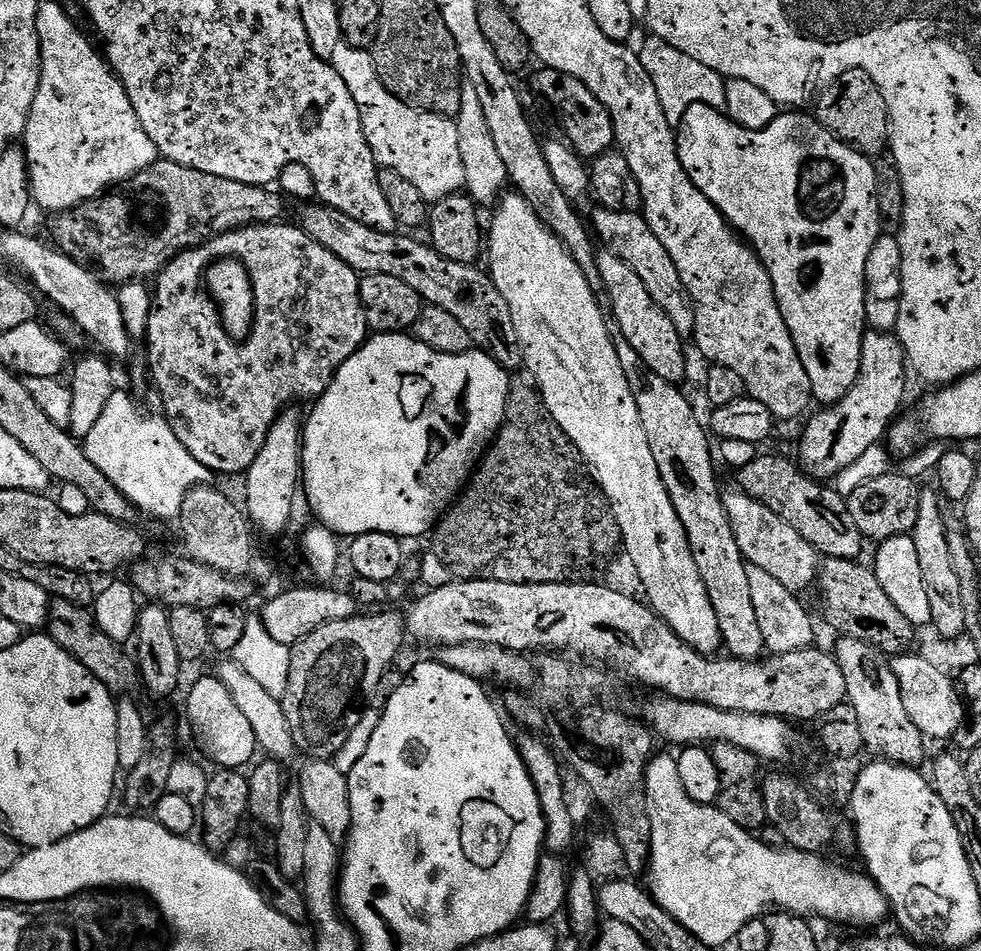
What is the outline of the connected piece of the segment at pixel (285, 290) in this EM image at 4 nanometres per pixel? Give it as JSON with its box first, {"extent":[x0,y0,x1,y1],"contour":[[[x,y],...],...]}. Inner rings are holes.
{"extent":[146,222,370,476],"contour":[[[277,222],[274,224],[249,224],[247,228],[233,228],[227,232],[221,232],[220,235],[207,240],[205,244],[199,244],[197,248],[191,248],[185,252],[179,252],[171,262],[155,277],[154,291],[152,292],[152,309],[150,310],[150,322],[148,323],[148,334],[146,345],[148,344],[148,360],[146,359],[146,368],[150,373],[150,380],[156,383],[156,388],[160,391],[160,404],[162,415],[167,420],[170,430],[186,446],[190,455],[200,463],[203,468],[208,469],[209,473],[225,472],[232,476],[235,472],[239,474],[247,473],[249,466],[258,458],[258,450],[262,448],[262,442],[266,440],[266,434],[270,426],[274,424],[277,416],[285,411],[295,400],[315,401],[330,386],[330,382],[336,376],[338,371],[347,360],[351,358],[356,351],[369,339],[370,329],[364,321],[364,311],[360,301],[360,282],[361,277],[342,258],[330,254],[326,246],[314,242],[295,223]],[[231,258],[240,261],[245,270],[248,271],[248,277],[254,290],[256,299],[256,321],[252,324],[252,332],[248,339],[237,343],[236,356],[212,356],[212,320],[214,324],[214,308],[210,303],[210,297],[206,291],[206,273],[209,264],[221,259]]]}

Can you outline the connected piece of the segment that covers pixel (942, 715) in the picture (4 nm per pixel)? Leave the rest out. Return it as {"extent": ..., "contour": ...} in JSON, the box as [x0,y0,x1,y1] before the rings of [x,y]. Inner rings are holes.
{"extent":[891,654,964,741],"contour":[[[905,654],[891,661],[892,670],[902,692],[902,703],[910,722],[918,726],[920,733],[929,741],[951,741],[964,719],[962,697],[954,683],[953,677],[942,674],[936,667],[930,666],[919,654]]]}

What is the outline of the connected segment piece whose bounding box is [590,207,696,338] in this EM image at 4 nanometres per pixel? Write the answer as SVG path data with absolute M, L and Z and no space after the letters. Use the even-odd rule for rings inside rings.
M597 207L595 211L592 222L590 220L590 228L598 237L599 243L601 240L604 243L601 245L607 251L622 258L622 262L626 262L626 266L630 266L630 270L634 270L634 274L642 278L646 290L650 290L650 298L654 298L654 302L658 302L658 306L666 310L678 334L685 338L691 337L696 330L696 314L692 310L688 293L682 286L682 278L678 278L678 266L674 266L670 254L666 254L666 246L658 242L658 237L654 230L650 230L643 215L640 212L619 212L602 207Z

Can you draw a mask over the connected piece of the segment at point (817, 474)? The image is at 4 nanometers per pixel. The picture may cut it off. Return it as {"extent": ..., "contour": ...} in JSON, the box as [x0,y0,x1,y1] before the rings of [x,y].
{"extent":[800,331,910,482],"contour":[[[865,331],[860,373],[854,386],[836,404],[821,407],[817,416],[807,417],[808,425],[800,436],[800,467],[812,479],[828,482],[858,461],[866,450],[879,445],[901,415],[908,376],[910,365],[904,355],[904,347],[895,335],[892,332]]]}

